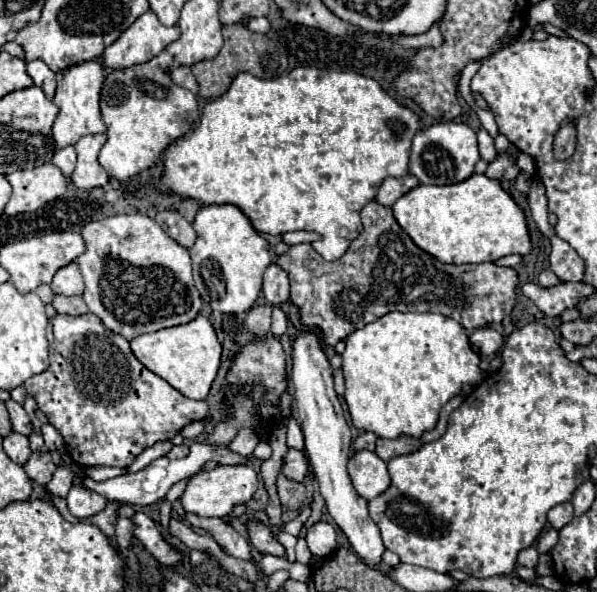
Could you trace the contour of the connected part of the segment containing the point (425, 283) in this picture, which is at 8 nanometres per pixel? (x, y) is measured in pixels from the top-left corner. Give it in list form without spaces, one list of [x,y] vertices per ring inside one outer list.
[[[369,201],[365,207],[363,207],[363,211],[361,211],[361,221],[363,221],[363,233],[351,243],[351,247],[347,249],[347,253],[341,257],[341,259],[337,259],[337,261],[333,261],[333,263],[329,263],[329,261],[325,261],[311,245],[293,245],[285,255],[281,255],[279,259],[277,259],[277,263],[279,263],[279,267],[283,267],[287,273],[289,273],[289,279],[291,279],[291,301],[301,309],[301,323],[303,325],[307,325],[307,327],[311,327],[311,329],[317,329],[317,331],[321,331],[321,335],[323,335],[323,341],[327,343],[327,345],[337,345],[337,341],[341,341],[341,339],[345,339],[349,333],[353,333],[355,329],[361,329],[363,325],[367,325],[367,323],[371,323],[371,321],[375,321],[375,319],[379,319],[379,317],[383,317],[383,315],[387,315],[387,313],[391,313],[391,311],[413,311],[413,313],[441,313],[441,315],[445,315],[445,317],[451,317],[451,319],[455,319],[459,325],[463,325],[467,331],[475,331],[475,329],[479,329],[479,327],[487,327],[487,325],[491,325],[491,323],[501,323],[507,315],[511,315],[511,311],[513,311],[513,307],[515,307],[515,303],[517,303],[517,293],[515,293],[515,289],[519,287],[519,275],[517,275],[517,271],[515,269],[511,269],[511,267],[499,267],[499,265],[495,265],[495,263],[463,263],[463,265],[449,265],[449,263],[441,263],[439,259],[435,259],[433,255],[429,255],[429,253],[425,253],[423,249],[419,249],[413,241],[411,241],[411,237],[399,227],[399,223],[395,221],[395,217],[393,217],[393,213],[391,213],[391,207],[385,207],[385,205],[381,205],[381,203],[377,203],[377,201]]]

